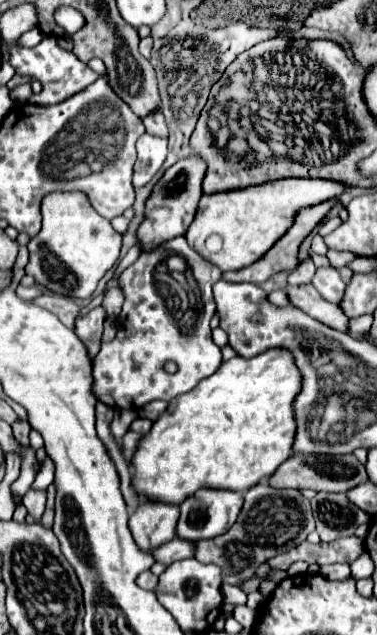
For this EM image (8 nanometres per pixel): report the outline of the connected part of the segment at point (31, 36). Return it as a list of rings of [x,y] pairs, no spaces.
[[[35,27],[35,29],[27,31],[27,33],[23,33],[23,35],[19,37],[17,45],[21,45],[21,47],[33,47],[33,45],[37,45],[41,39],[43,39],[43,35],[41,35],[41,31]]]

